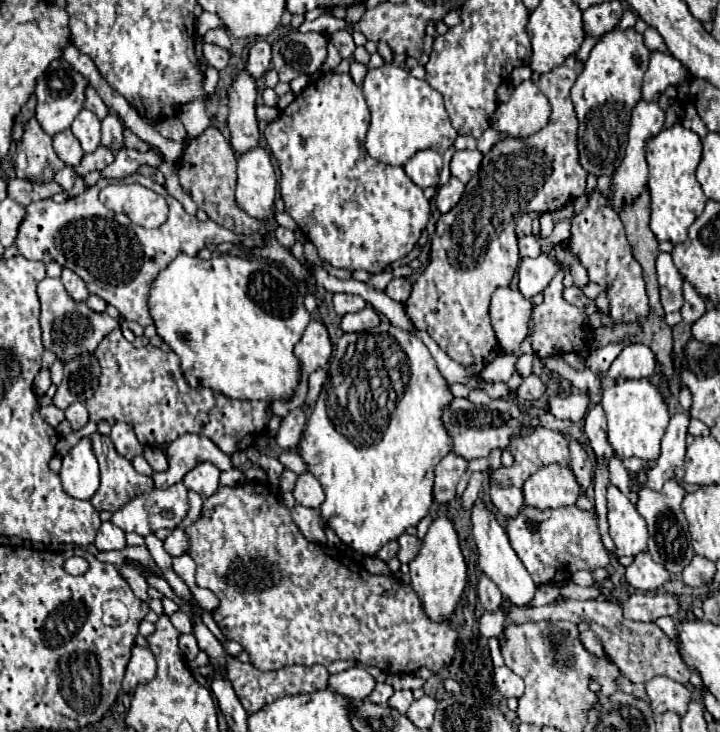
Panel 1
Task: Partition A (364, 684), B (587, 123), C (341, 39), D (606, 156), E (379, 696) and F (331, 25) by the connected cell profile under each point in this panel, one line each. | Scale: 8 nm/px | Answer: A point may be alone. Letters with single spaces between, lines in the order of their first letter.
A
B D
C
E
F

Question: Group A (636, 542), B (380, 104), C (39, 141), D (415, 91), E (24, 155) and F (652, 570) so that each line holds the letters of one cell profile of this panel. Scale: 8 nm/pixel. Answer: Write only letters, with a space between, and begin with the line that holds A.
A
B D
C E
F

